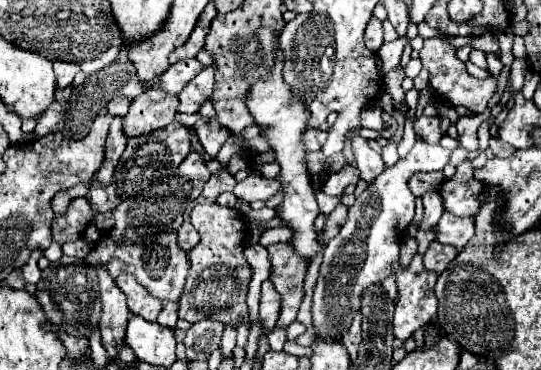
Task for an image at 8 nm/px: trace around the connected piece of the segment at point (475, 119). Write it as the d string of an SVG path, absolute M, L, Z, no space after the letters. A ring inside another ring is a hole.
M490 110L482 112L482 114L476 114L476 116L464 116L456 122L456 128L458 128L458 140L460 144L468 150L468 152L474 152L478 150L478 138L476 138L476 130L478 126L490 116Z

